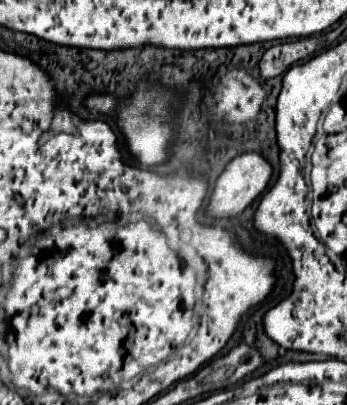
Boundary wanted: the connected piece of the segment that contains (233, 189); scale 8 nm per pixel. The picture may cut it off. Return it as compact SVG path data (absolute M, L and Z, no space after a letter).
M243 152L237 158L233 158L229 162L229 166L225 168L225 172L219 176L215 190L211 194L211 202L207 212L215 218L223 218L223 216L235 216L239 212L243 212L269 184L273 174L273 164L259 152Z

